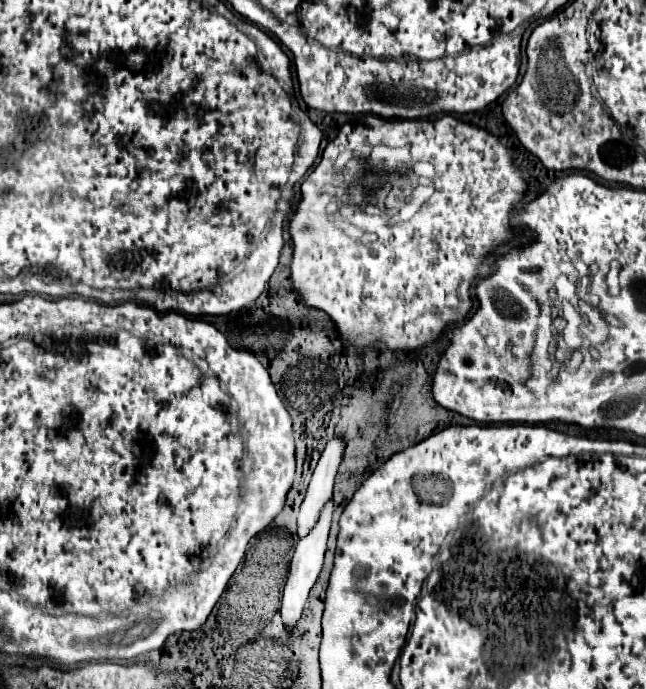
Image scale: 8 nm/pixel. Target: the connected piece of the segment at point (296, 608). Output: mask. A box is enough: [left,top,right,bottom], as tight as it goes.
[280,501,334,635]

